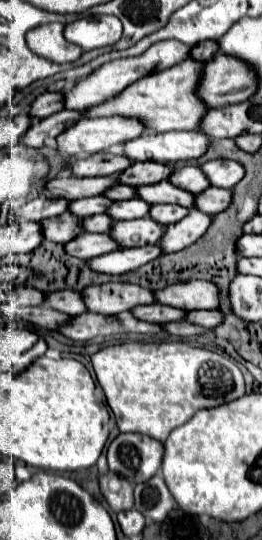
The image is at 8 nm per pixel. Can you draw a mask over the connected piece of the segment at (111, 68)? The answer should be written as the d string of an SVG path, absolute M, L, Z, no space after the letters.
M161 41L161 43L151 45L139 57L131 57L131 59L127 57L127 59L117 59L113 63L105 63L95 73L91 73L87 79L79 81L73 89L63 91L63 93L67 93L67 109L89 109L89 107L101 105L101 103L109 101L109 99L121 95L135 81L139 81L139 79L143 79L143 77L147 77L147 75L151 75L155 71L169 69L169 67L189 59L189 53L191 53L191 45L183 45L181 41Z

